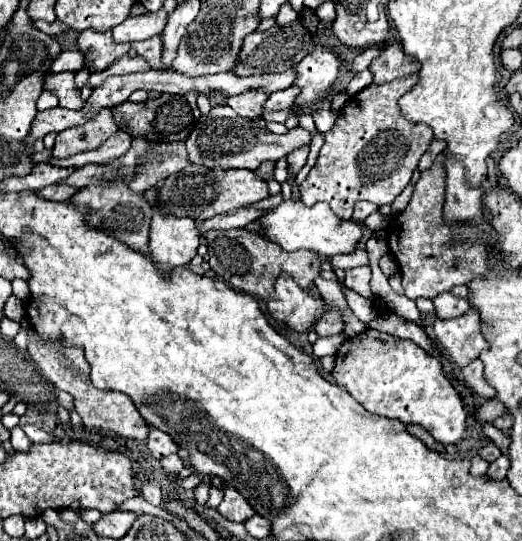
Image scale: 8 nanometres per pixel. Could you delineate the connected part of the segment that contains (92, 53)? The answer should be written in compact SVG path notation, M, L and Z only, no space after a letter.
M81 31L77 37L79 53L83 53L85 69L91 73L105 71L111 63L127 55L129 43L115 43L111 39L111 33L97 33L97 31Z

